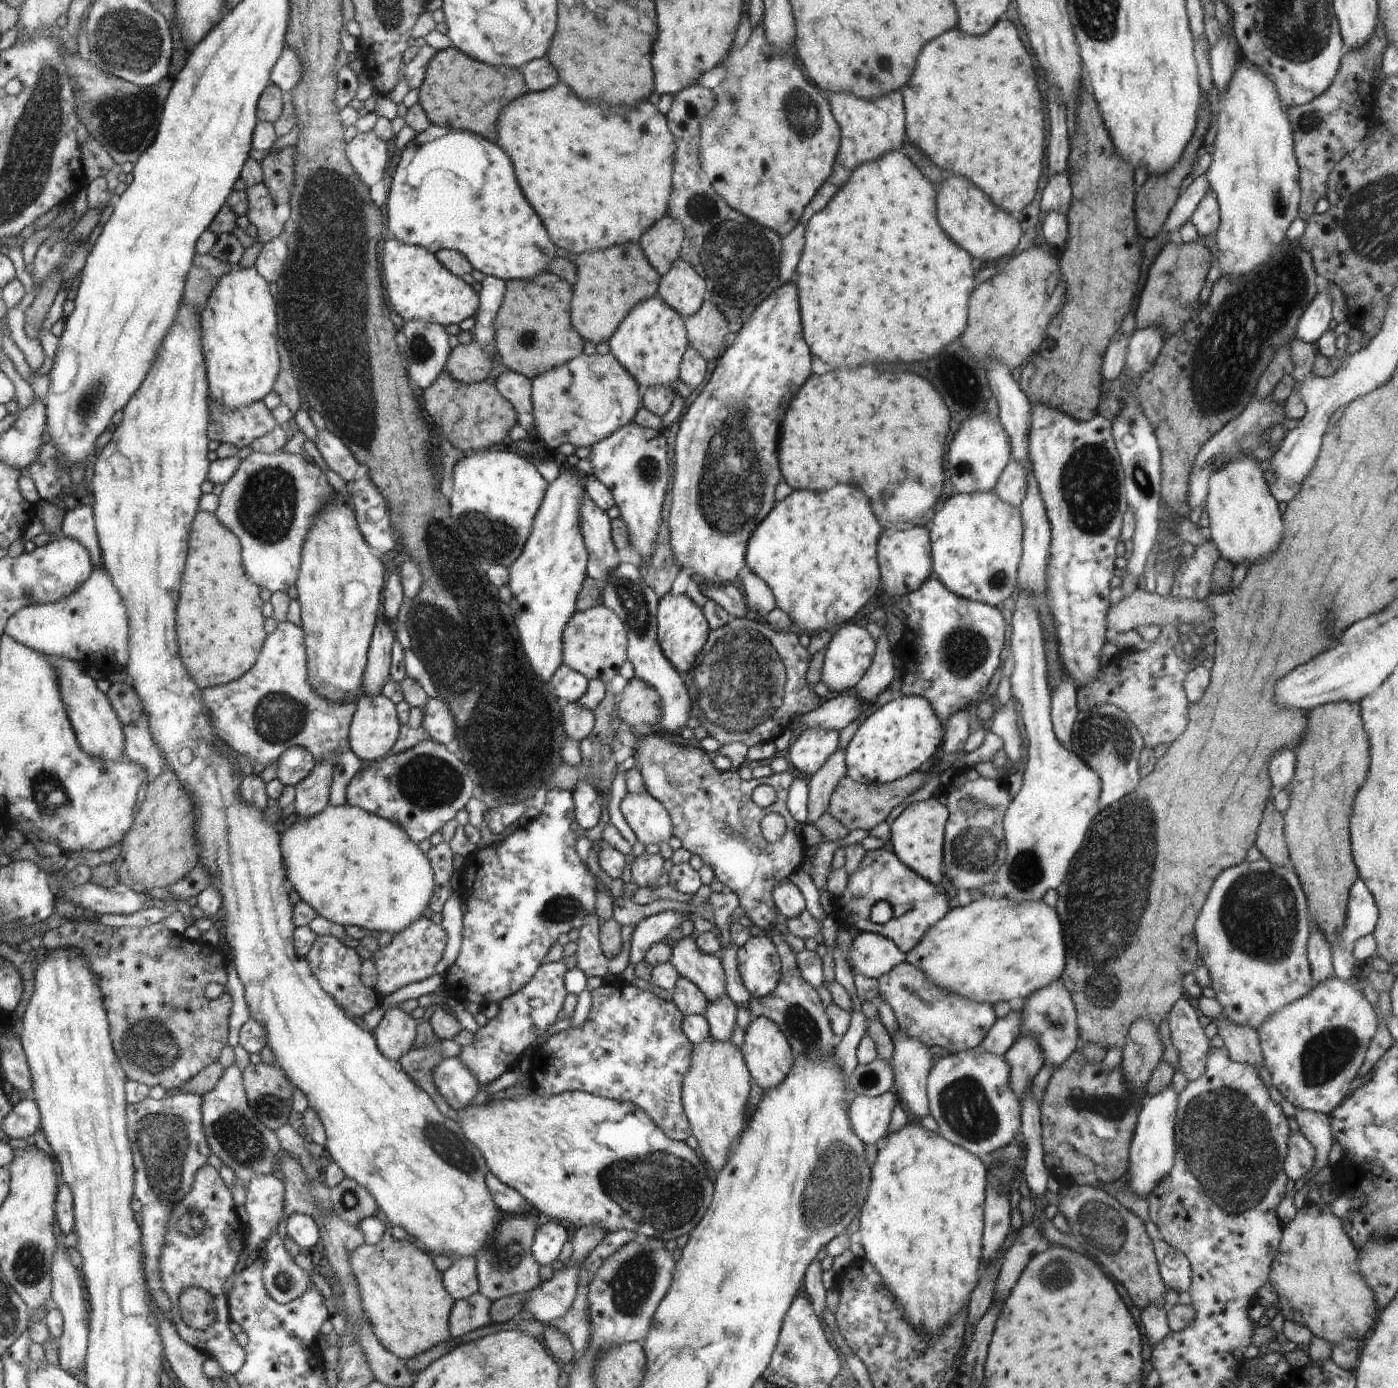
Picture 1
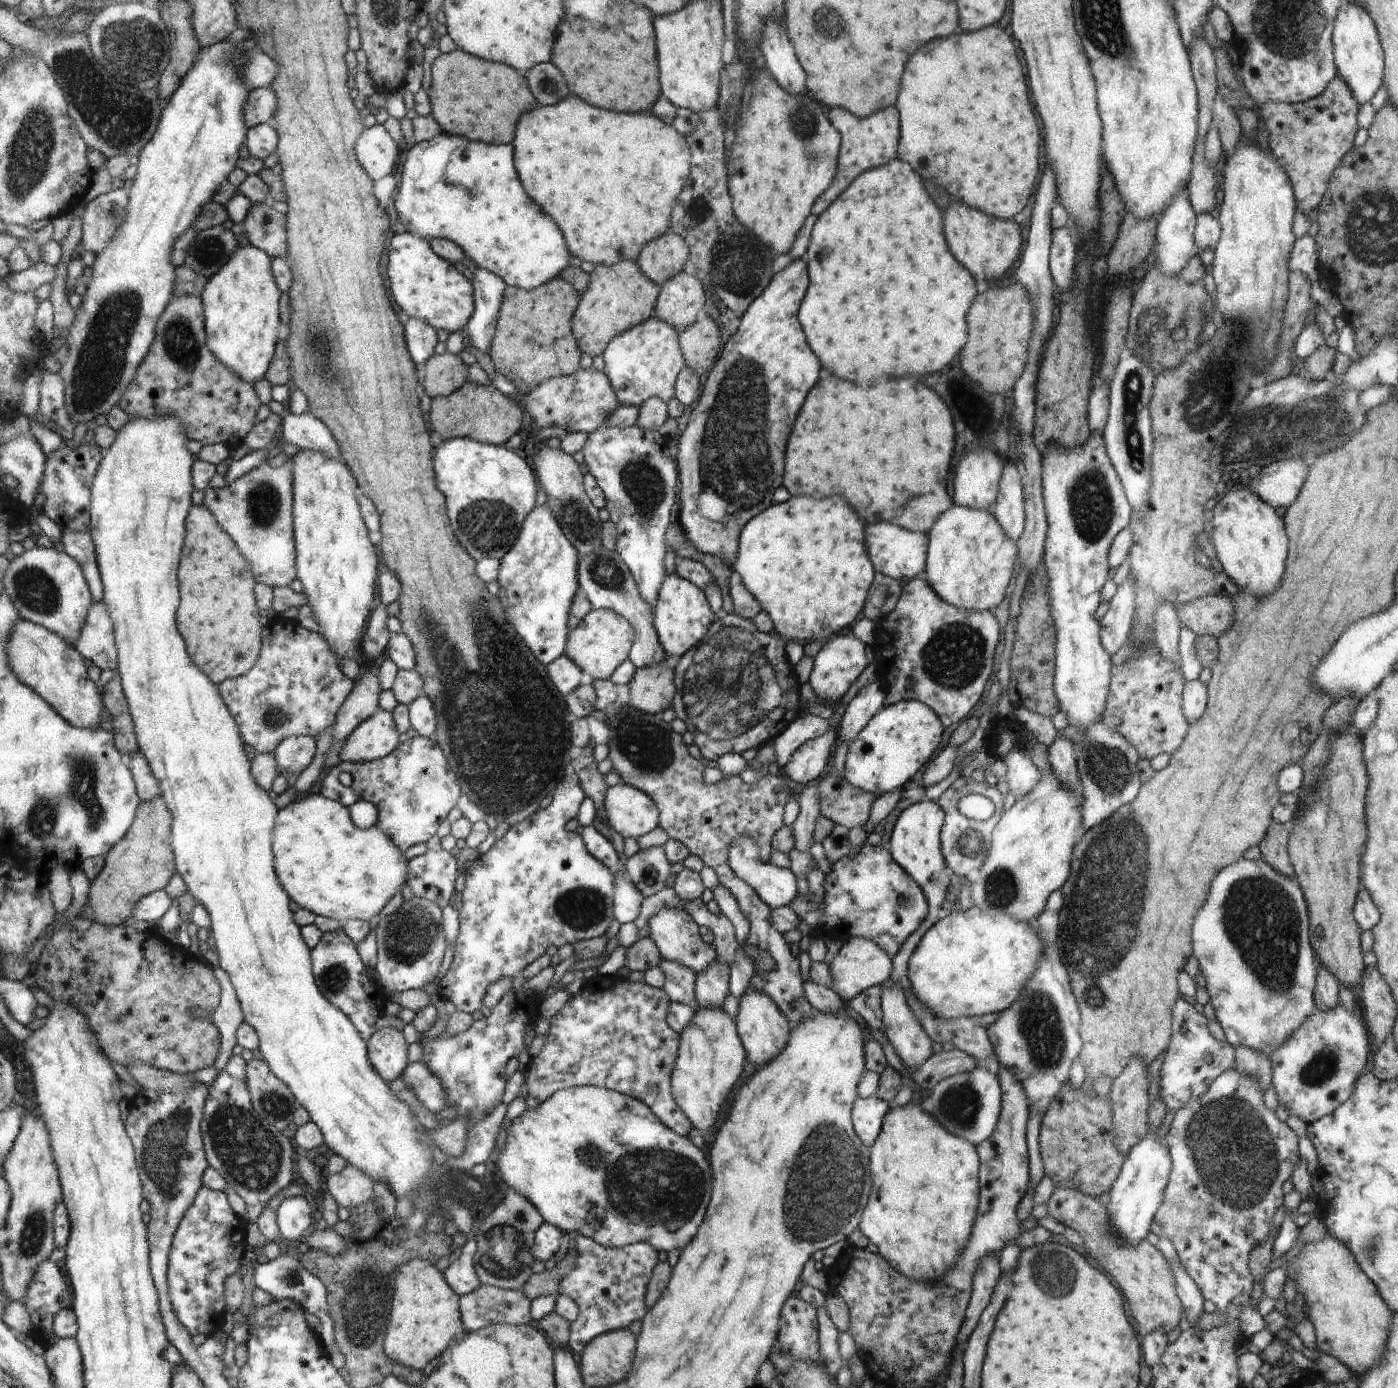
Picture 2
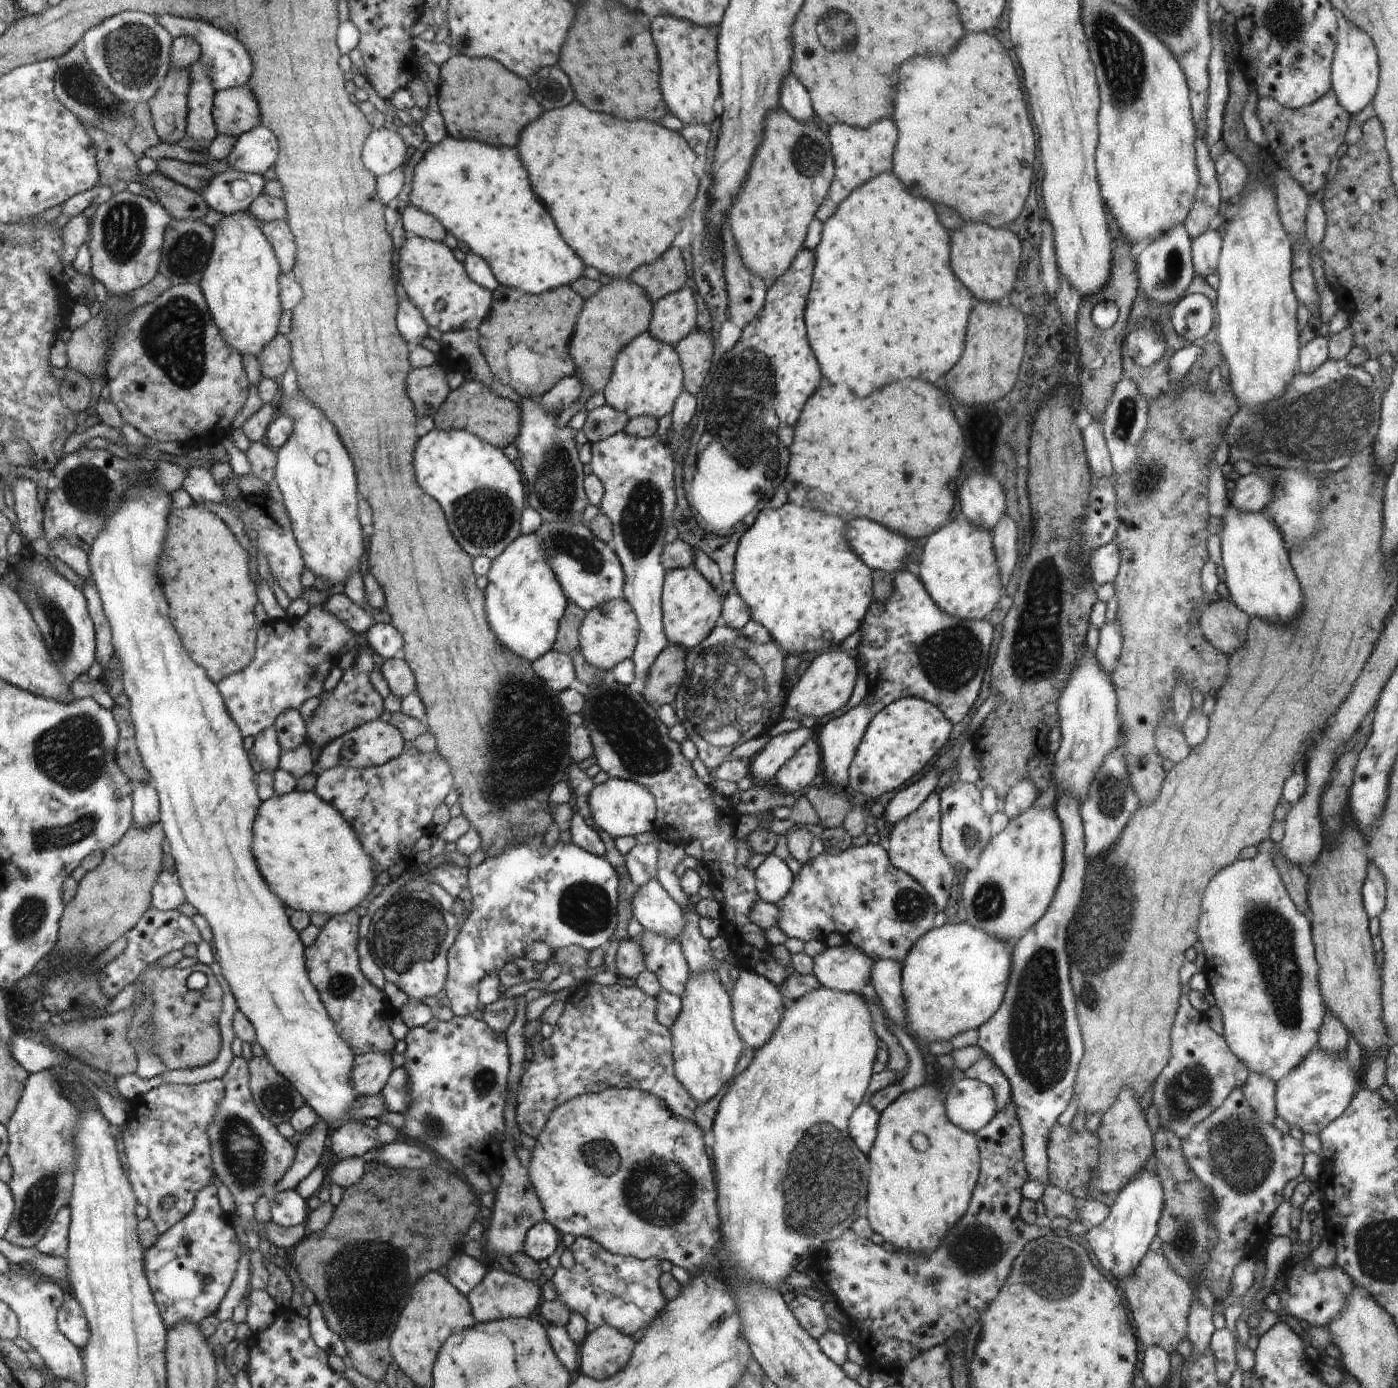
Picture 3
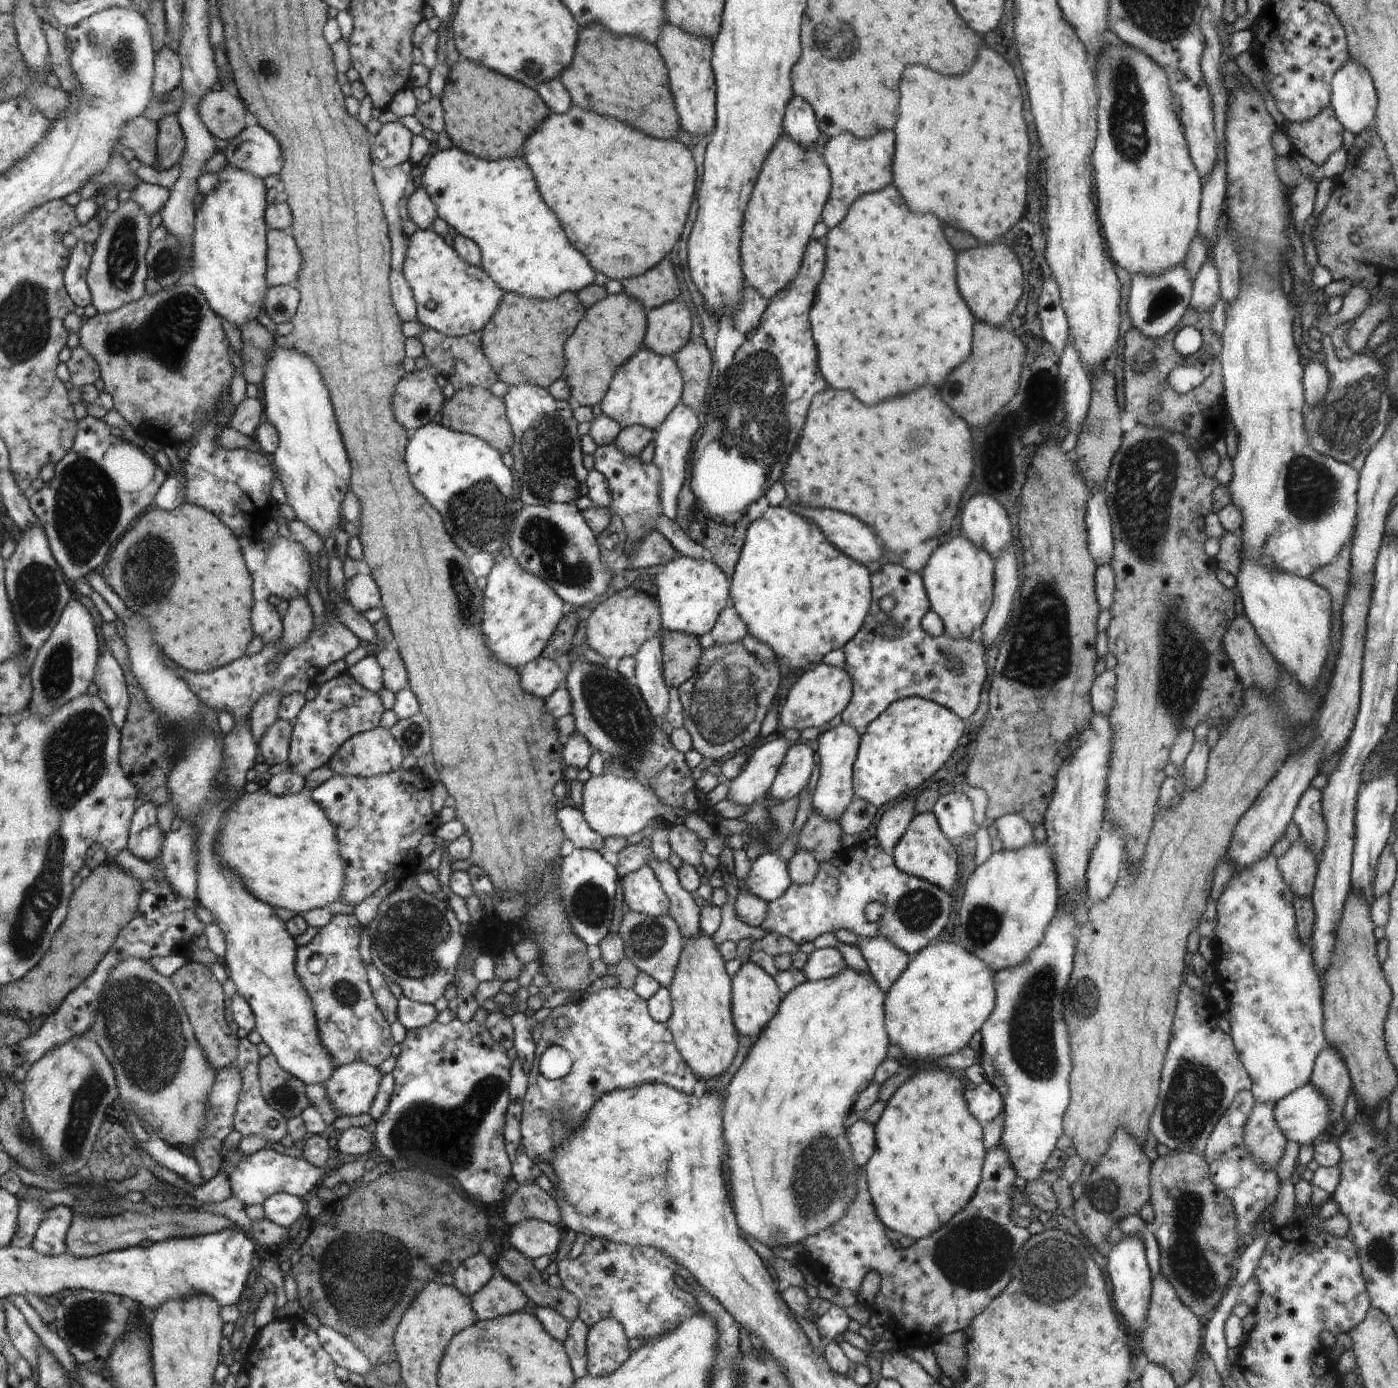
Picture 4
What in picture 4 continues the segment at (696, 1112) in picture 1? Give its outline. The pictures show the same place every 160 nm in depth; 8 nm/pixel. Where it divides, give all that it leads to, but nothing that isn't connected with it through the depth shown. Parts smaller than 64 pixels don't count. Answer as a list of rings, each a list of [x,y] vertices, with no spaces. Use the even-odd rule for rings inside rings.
[[[704,933],[688,942],[688,950],[679,962],[676,982],[670,988],[672,1016],[665,1026],[674,1035],[676,1050],[692,1074],[700,1081],[712,1080],[734,1062],[738,1052],[738,1032],[732,1024],[734,1012],[730,1012],[730,996],[734,996],[730,994],[730,976],[714,940]]]

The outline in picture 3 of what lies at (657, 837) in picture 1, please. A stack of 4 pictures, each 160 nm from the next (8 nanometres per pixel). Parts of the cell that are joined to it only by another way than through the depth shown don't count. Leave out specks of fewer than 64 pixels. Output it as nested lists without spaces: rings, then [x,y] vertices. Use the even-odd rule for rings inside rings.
[[[608,779],[593,788],[588,803],[596,826],[614,839],[653,831],[657,808],[652,794],[643,785],[630,780]]]

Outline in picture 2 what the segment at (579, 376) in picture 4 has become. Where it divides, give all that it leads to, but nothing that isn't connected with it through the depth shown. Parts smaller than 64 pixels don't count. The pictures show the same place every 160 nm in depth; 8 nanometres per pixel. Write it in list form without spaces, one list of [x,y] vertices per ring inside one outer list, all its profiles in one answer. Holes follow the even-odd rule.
[[[620,260],[612,266],[596,265],[589,277],[589,287],[583,292],[571,329],[579,349],[594,357],[604,354],[610,342],[620,333],[646,323],[654,312],[660,286],[640,270],[638,261]]]

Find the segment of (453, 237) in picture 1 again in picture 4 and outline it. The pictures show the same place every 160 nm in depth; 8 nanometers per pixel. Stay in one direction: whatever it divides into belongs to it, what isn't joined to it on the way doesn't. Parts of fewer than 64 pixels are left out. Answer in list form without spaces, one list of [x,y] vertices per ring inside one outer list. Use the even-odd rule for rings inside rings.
[[[456,146],[439,149],[424,169],[422,187],[434,202],[438,217],[458,234],[476,242],[481,252],[481,267],[504,292],[549,300],[567,291],[577,294],[595,282],[596,273],[588,260],[568,242],[558,218],[540,198],[539,186],[524,158],[485,160]]]

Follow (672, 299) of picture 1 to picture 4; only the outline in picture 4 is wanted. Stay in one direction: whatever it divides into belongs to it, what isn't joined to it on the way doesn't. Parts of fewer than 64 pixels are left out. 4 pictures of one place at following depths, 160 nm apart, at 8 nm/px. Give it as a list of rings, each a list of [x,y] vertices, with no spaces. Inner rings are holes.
[[[666,302],[648,312],[648,333],[644,346],[660,356],[674,356],[685,345],[690,336],[690,312],[680,302]]]

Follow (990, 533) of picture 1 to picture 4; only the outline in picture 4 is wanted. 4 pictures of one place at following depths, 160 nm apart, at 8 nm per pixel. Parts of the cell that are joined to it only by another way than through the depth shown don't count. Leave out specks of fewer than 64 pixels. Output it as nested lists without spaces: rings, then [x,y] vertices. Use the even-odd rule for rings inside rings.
[[[962,533],[960,538],[950,540],[948,544],[940,546],[934,550],[921,570],[921,578],[928,592],[928,601],[931,611],[935,612],[944,624],[944,633],[951,638],[970,638],[977,630],[983,628],[983,623],[987,619],[988,610],[992,605],[992,588],[995,588],[995,567],[992,556],[984,548],[976,546],[970,538],[966,538]]]

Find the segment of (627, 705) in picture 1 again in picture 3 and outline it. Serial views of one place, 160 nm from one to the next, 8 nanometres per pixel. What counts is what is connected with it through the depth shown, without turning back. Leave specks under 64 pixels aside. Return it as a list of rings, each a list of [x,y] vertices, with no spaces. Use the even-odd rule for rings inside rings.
[[[670,644],[656,658],[644,680],[642,698],[653,706],[673,705],[686,676],[687,650]]]

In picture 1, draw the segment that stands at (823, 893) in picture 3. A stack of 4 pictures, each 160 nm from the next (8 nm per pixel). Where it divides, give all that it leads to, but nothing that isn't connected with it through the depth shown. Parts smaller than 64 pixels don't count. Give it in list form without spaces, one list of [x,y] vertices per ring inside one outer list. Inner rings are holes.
[[[884,846],[873,851],[867,851],[858,868],[848,877],[847,886],[842,895],[834,896],[836,908],[840,908],[840,920],[845,924],[854,924],[861,932],[884,935],[896,944],[906,955],[926,936],[931,926],[946,916],[948,902],[942,892],[943,887],[937,887],[927,879],[922,878],[911,867],[900,862],[899,857],[886,850]],[[877,902],[888,902],[892,908],[892,918],[884,924],[872,922],[870,909]]]

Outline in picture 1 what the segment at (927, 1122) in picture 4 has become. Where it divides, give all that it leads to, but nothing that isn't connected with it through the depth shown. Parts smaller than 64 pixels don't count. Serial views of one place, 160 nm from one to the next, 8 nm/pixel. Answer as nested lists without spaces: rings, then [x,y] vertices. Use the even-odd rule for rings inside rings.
[[[908,1122],[900,1130],[887,1133],[883,1141],[880,1142],[875,1156],[872,1171],[872,1182],[867,1194],[867,1202],[861,1208],[859,1214],[859,1230],[862,1248],[868,1259],[876,1270],[884,1278],[884,1286],[892,1291],[897,1303],[905,1310],[909,1321],[917,1328],[919,1333],[926,1335],[936,1335],[941,1333],[944,1327],[949,1325],[952,1317],[956,1313],[967,1308],[969,1296],[979,1279],[979,1274],[983,1265],[983,1234],[986,1228],[986,1192],[988,1185],[987,1168],[984,1163],[964,1147],[950,1142],[943,1135],[919,1126],[918,1123]]]

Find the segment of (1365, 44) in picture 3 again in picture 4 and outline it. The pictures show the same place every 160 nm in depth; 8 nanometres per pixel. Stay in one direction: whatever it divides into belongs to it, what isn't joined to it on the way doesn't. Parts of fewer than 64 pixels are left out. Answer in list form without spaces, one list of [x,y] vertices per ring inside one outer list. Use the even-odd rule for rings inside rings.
[[[1349,57],[1340,70],[1330,80],[1332,110],[1336,114],[1338,121],[1344,126],[1345,130],[1350,130],[1352,134],[1360,134],[1366,128],[1374,127],[1376,119],[1377,93],[1372,82],[1370,72],[1356,62],[1354,58]]]

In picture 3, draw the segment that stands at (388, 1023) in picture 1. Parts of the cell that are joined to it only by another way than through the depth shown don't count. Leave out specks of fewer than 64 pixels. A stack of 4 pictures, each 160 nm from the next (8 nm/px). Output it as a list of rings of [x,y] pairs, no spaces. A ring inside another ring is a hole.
[[[368,1052],[356,1055],[355,1069],[352,1071],[352,1088],[362,1098],[379,1094],[394,1070],[392,1054]]]

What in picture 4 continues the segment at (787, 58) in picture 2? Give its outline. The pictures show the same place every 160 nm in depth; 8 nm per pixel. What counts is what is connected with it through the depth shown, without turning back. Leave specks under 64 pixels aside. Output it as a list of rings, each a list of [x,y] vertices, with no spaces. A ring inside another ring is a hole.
[[[794,94],[785,109],[784,130],[800,146],[816,145],[820,130],[812,106],[802,96]]]

